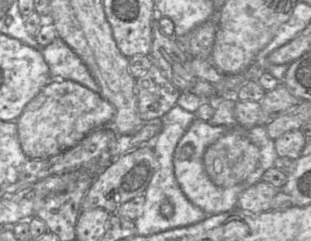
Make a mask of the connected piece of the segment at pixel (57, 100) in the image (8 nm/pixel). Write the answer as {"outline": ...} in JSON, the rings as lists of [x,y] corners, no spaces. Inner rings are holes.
{"outline":[[[53,79],[25,106],[17,118],[21,148],[30,159],[57,155],[80,142],[89,130],[111,124],[115,108],[99,93],[67,79]]]}

